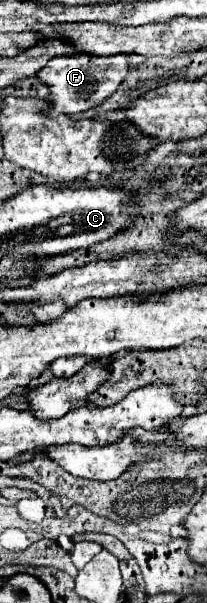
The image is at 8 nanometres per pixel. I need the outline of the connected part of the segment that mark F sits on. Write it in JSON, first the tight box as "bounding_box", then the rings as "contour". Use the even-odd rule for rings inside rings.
{"bounding_box":[36,52,128,116],"contour":[[[80,52],[74,56],[56,56],[48,60],[48,64],[36,76],[42,84],[50,88],[50,98],[46,102],[52,104],[52,110],[48,110],[48,114],[60,116],[60,114],[78,114],[102,104],[106,98],[110,98],[116,92],[126,72],[128,66],[122,64],[116,56],[100,58],[100,56],[90,56]]]}

